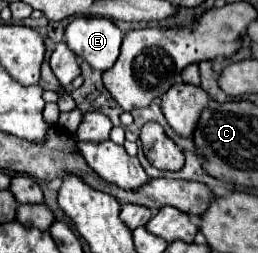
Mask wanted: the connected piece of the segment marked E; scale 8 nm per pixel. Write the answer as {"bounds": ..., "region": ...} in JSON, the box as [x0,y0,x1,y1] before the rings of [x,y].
{"bounds":[65,17,123,71],"region":[[[75,17],[65,29],[65,41],[99,71],[107,71],[119,57],[123,31],[103,17]]]}

